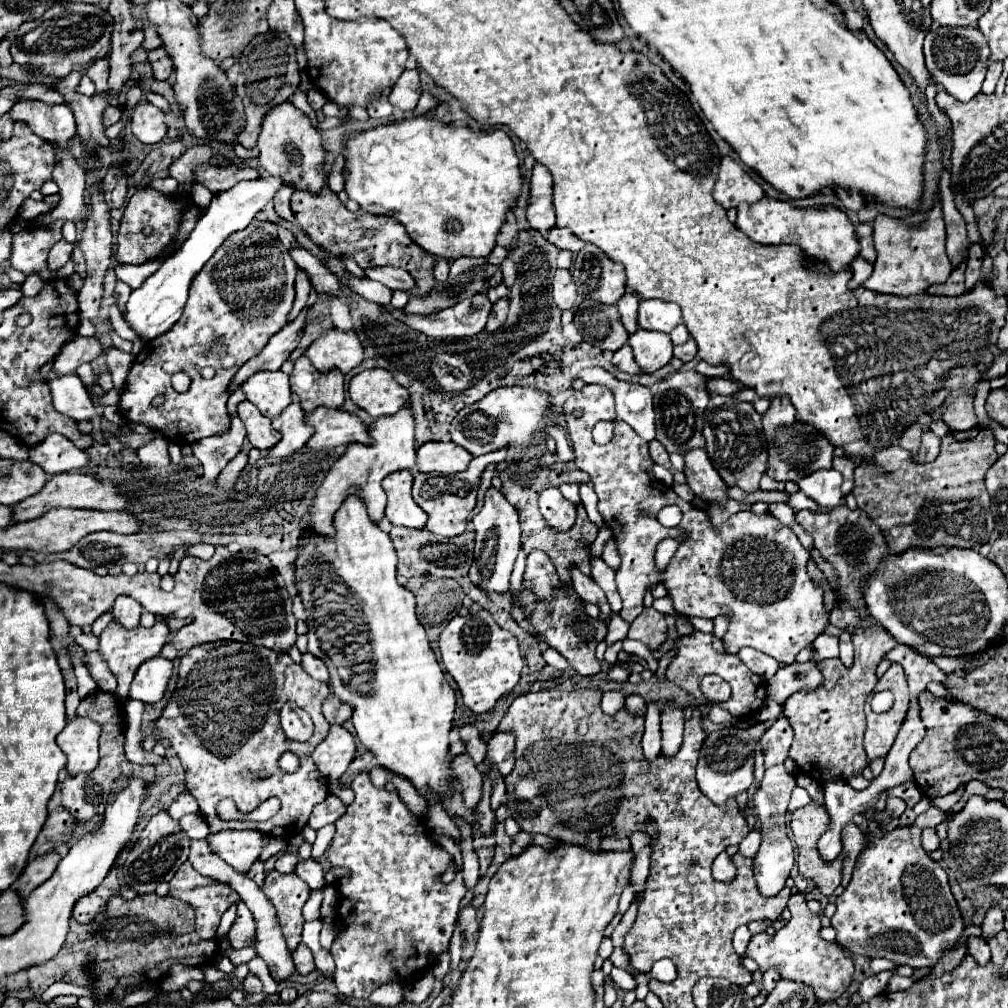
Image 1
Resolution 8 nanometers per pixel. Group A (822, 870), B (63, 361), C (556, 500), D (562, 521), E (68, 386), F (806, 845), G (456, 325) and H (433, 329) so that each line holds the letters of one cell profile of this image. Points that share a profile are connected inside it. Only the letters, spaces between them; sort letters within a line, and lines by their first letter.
A F
B
C D
E
G H

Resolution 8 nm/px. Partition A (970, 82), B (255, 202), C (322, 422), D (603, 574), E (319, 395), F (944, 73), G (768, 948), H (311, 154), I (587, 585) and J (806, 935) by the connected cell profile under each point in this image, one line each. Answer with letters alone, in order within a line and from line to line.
A F
B
C
D
E
G J
H
I

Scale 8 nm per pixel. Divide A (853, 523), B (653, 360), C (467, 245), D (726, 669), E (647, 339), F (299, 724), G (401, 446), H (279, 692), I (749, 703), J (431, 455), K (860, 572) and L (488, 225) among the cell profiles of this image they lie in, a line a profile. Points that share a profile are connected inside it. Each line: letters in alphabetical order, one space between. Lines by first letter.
A K
B E
C L
D I
F
G
H
J

